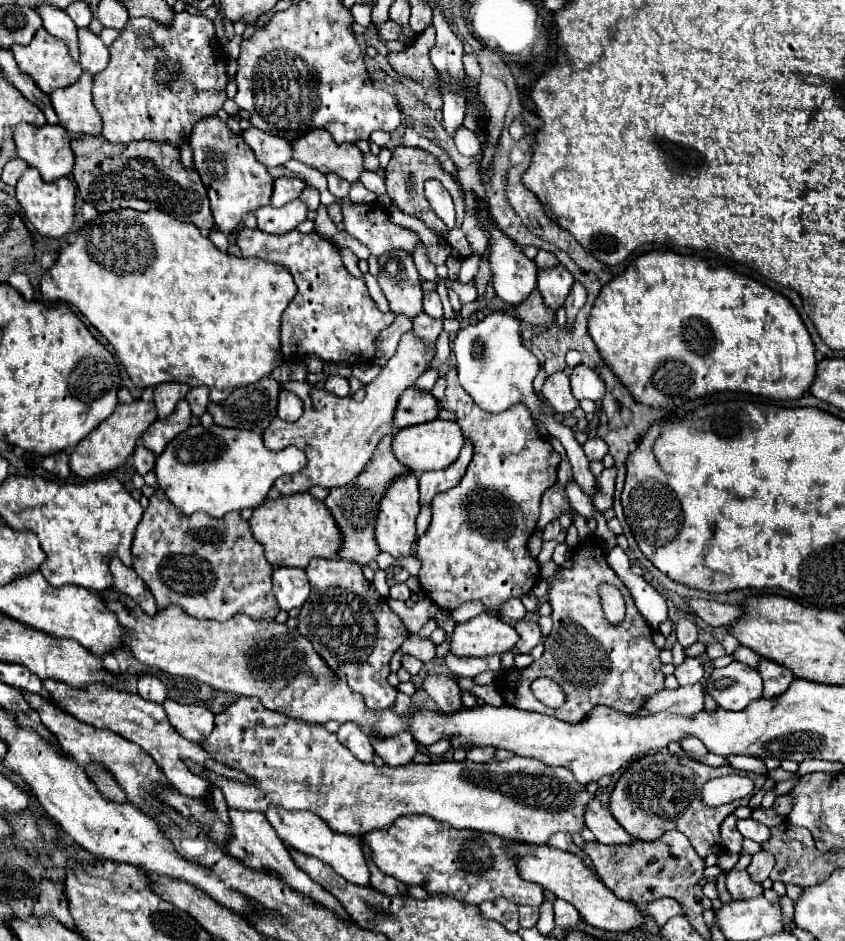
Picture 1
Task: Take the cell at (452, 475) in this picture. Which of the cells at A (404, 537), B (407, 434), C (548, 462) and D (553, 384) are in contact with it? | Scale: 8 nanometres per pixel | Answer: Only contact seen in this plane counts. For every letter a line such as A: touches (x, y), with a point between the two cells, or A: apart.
A: touches (418, 488)
B: touches (447, 465)
C: touches (464, 472)
D: apart

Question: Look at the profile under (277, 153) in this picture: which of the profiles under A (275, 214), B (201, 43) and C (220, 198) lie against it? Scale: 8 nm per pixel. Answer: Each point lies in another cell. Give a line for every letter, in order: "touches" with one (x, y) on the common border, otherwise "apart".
A: apart
B: apart
C: touches (253, 152)

